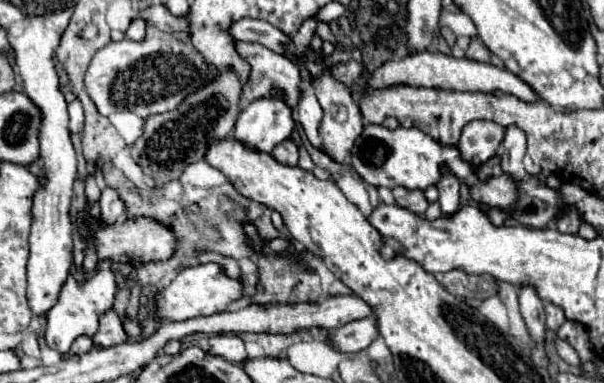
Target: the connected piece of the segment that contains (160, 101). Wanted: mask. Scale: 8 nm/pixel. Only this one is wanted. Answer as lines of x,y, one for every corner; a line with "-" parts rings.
148,26
144,42
124,38
98,50
86,70
84,86
102,116
116,112
116,106
124,106
140,118
148,118
152,114
174,110
190,92
214,76
216,70
204,62
190,38
184,38
184,34
166,34

